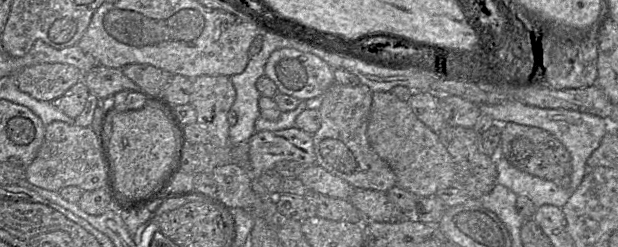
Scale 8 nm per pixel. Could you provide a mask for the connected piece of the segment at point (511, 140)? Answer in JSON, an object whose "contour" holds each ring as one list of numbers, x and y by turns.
{"contour":[[517,123,501,124,501,140,497,156,504,158,514,168,532,176,555,182,572,174,572,160,565,146,551,133,534,126]]}

